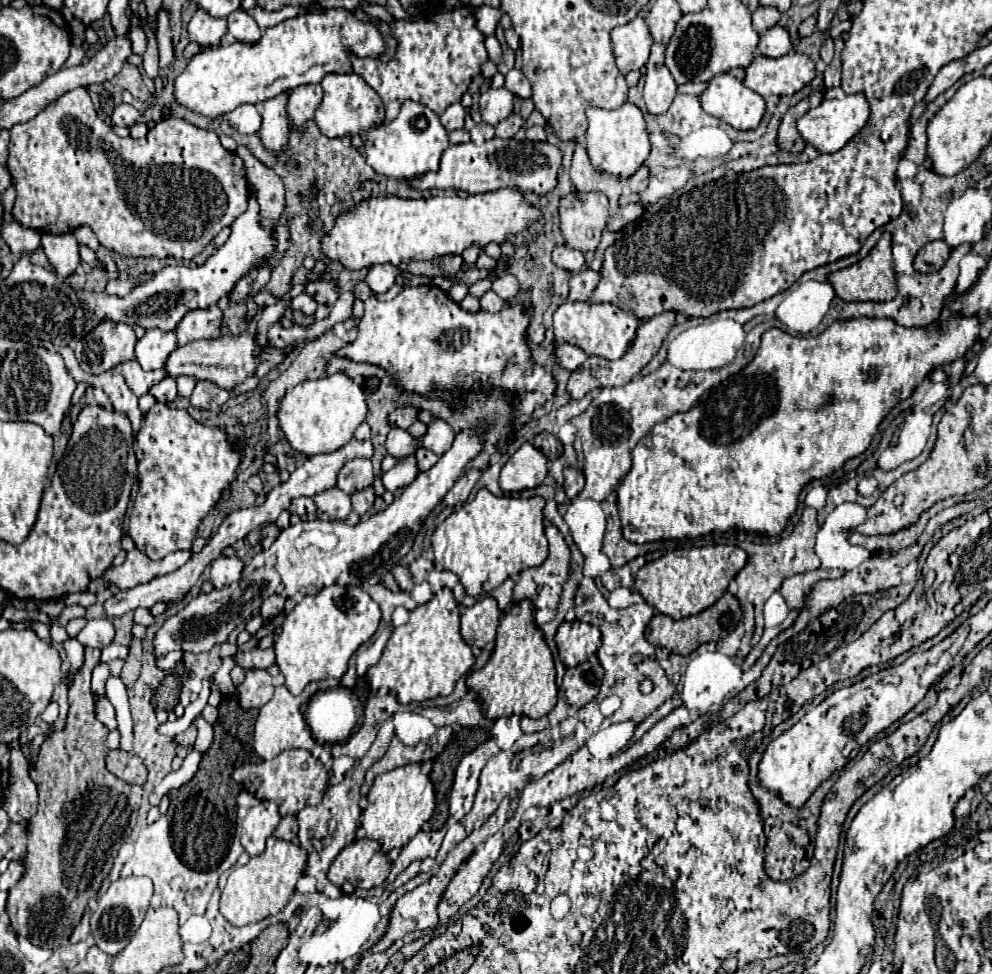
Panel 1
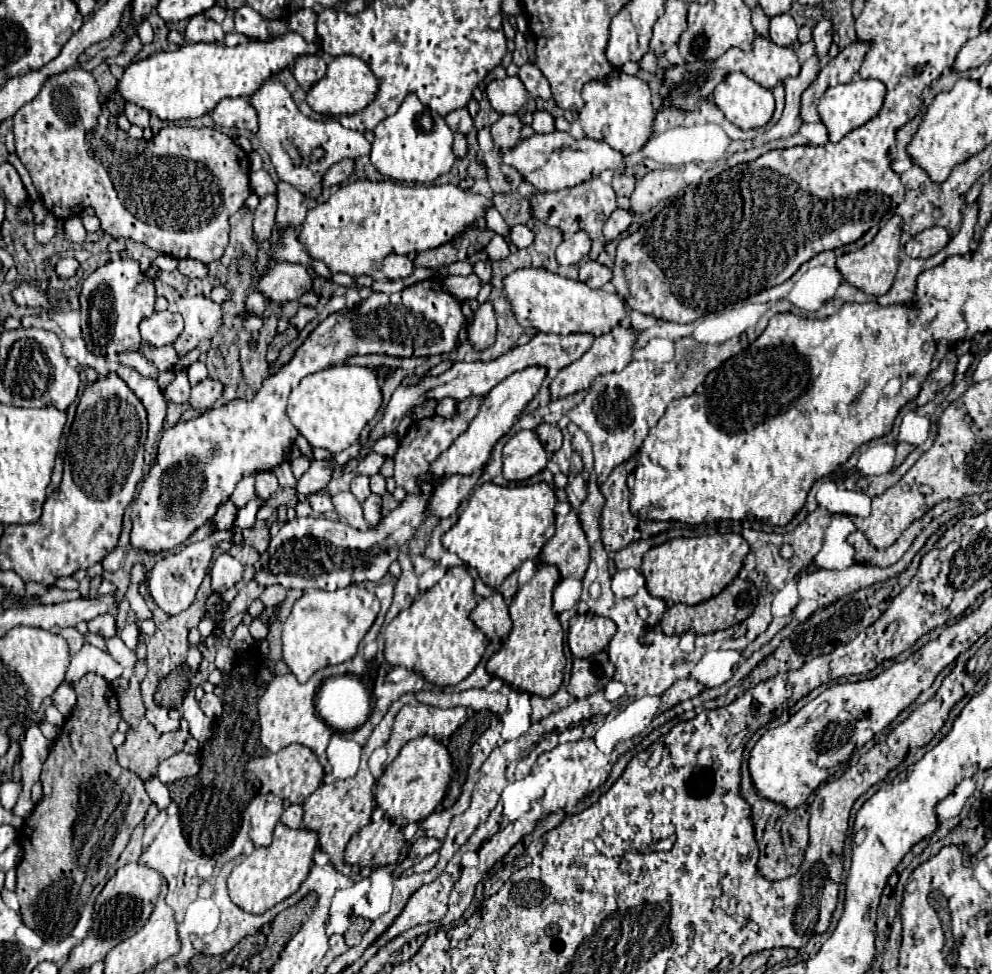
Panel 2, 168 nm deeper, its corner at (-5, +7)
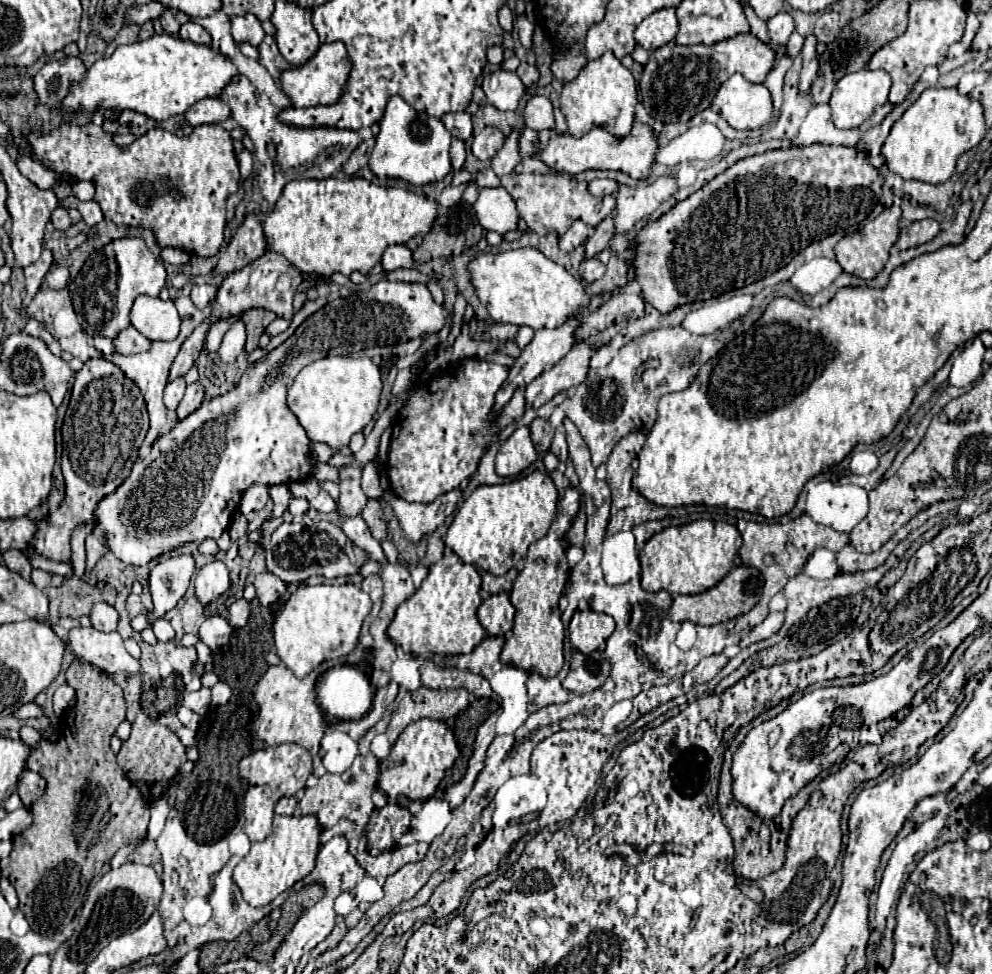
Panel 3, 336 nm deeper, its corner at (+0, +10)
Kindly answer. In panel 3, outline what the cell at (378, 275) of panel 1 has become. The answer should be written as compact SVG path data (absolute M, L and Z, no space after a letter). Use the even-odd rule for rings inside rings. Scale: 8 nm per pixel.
M404 244L388 246L384 256L382 256L382 266L384 266L386 272L392 272L396 268L412 268L414 260L412 260L410 248L404 246Z

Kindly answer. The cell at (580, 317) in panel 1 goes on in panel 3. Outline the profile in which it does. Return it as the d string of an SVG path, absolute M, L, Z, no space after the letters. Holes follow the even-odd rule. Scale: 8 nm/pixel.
M518 248L506 252L484 252L468 262L470 284L494 322L518 326L558 328L580 306L588 306L588 292L582 282L570 276L562 266L546 258L536 248Z

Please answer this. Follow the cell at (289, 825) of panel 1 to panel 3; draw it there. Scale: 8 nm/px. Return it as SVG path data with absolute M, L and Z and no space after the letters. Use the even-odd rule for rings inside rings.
M284 796L278 800L274 812L278 815L292 816L296 814L296 808L298 808L298 800L294 796Z

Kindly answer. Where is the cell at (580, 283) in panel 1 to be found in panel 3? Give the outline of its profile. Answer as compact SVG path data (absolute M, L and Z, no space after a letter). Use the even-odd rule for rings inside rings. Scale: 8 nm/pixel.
M586 258L580 264L580 276L588 284L594 282L594 280L598 280L598 278L602 278L604 272L606 272L606 266L598 258Z

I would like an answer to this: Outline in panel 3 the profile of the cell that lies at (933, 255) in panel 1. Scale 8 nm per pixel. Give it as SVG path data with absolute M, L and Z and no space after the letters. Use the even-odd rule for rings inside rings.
M926 218L926 220L912 222L900 230L900 238L896 242L896 248L906 250L906 248L918 246L918 244L930 242L938 232L940 232L940 224L936 220Z

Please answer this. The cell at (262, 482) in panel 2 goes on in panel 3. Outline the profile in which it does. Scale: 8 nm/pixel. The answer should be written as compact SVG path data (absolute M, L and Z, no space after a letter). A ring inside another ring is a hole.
M254 486L254 488L248 488L242 496L242 504L240 504L240 512L242 514L248 514L248 512L258 512L264 508L264 504L268 502L268 488L262 488L262 486Z

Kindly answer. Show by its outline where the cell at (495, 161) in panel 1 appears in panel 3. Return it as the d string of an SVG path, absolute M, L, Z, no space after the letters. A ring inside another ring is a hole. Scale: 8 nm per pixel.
M636 118L632 132L624 138L616 138L606 128L598 126L592 128L588 134L584 134L582 138L574 138L570 134L558 134L536 154L542 156L542 162L546 162L556 172L580 174L586 170L620 170L636 180L644 180L652 174L656 150L658 150L658 132Z

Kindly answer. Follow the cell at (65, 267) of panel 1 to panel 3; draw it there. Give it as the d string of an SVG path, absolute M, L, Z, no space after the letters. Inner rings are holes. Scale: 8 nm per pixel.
M54 268L52 272L48 272L44 276L44 282L54 290L62 290L62 288L68 286L68 278L70 278L68 268Z

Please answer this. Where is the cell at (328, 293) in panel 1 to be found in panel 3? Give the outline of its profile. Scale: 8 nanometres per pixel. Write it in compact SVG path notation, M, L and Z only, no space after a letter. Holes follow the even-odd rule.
M266 252L262 258L254 260L254 264L248 264L242 270L236 270L232 274L228 274L220 288L218 288L218 296L212 304L212 312L210 312L210 322L204 322L204 326L210 326L216 320L224 320L230 316L242 316L246 310L250 308L264 308L264 310L272 310L276 316L291 320L294 316L292 310L292 298L296 294L298 284L302 282L300 272L278 252Z

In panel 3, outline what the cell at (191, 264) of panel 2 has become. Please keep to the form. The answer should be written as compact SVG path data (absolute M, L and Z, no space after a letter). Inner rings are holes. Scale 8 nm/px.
M250 214L246 216L244 224L232 236L230 244L226 246L224 256L220 258L216 272L234 272L242 270L244 266L252 264L256 258L266 254L266 238L262 236L262 222Z

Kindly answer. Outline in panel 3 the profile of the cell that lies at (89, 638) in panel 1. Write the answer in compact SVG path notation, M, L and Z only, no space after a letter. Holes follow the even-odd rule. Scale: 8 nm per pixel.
M96 602L90 612L90 620L92 620L94 628L98 628L102 632L114 632L116 622L118 622L118 612L106 602Z

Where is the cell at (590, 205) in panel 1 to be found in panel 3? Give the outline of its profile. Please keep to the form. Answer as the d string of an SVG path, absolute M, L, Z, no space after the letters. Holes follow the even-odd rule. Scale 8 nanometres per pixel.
M510 174L502 178L502 186L508 190L508 194L516 200L520 218L528 224L528 228L536 234L564 234L574 220L586 220L590 228L598 226L606 216L612 214L616 208L614 196L596 198L588 192L586 182L576 182L570 178L562 178L556 174Z

